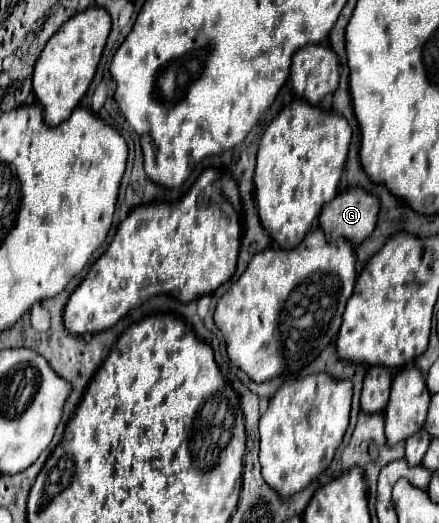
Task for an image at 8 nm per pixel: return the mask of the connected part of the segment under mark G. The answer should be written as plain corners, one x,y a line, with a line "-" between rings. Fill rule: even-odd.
347,190
337,194
337,198
321,210
319,222
329,240
343,236
353,240
353,244
361,244
375,230
377,214
379,198
375,194
365,190

